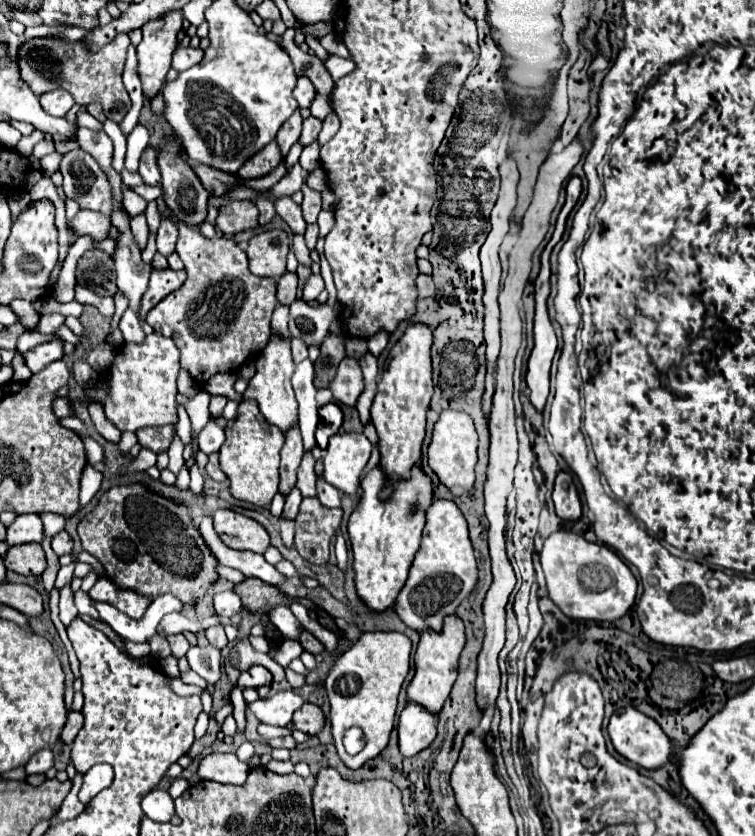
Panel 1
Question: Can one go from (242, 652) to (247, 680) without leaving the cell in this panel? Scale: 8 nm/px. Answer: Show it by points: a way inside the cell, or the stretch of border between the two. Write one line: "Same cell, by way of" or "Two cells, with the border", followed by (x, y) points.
Two cells, with the border (237, 685), (240, 674), (250, 668), (250, 666), (257, 665), (264, 666), (271, 672), (273, 682)

